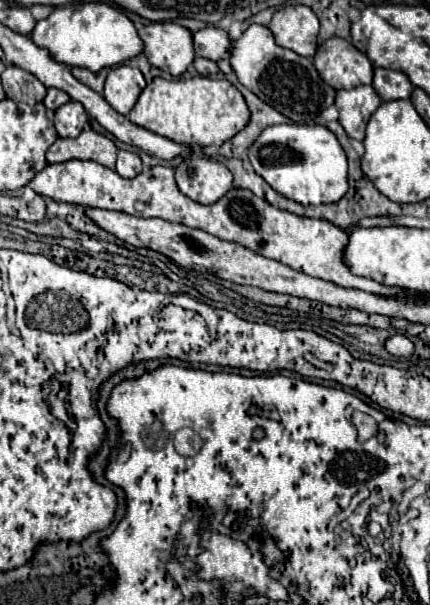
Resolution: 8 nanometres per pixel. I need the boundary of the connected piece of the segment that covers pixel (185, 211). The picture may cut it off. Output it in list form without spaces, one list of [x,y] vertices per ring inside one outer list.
[[[72,159],[72,161],[58,163],[58,165],[46,165],[40,173],[36,173],[36,177],[28,183],[28,187],[32,187],[38,195],[46,195],[54,201],[74,203],[82,207],[124,211],[136,217],[160,217],[172,223],[196,227],[220,239],[244,245],[268,259],[276,259],[292,267],[294,271],[300,271],[310,277],[324,279],[324,281],[332,281],[340,287],[360,289],[366,293],[386,295],[386,297],[414,295],[412,291],[386,287],[372,279],[352,275],[350,269],[342,263],[342,253],[344,253],[344,245],[348,243],[348,235],[346,231],[332,225],[330,221],[298,217],[294,213],[280,211],[272,207],[266,199],[260,199],[246,189],[230,189],[222,199],[218,199],[212,205],[196,203],[180,193],[174,181],[174,171],[170,167],[162,167],[162,165],[146,167],[134,179],[124,179],[114,169],[108,169],[96,161]]]

